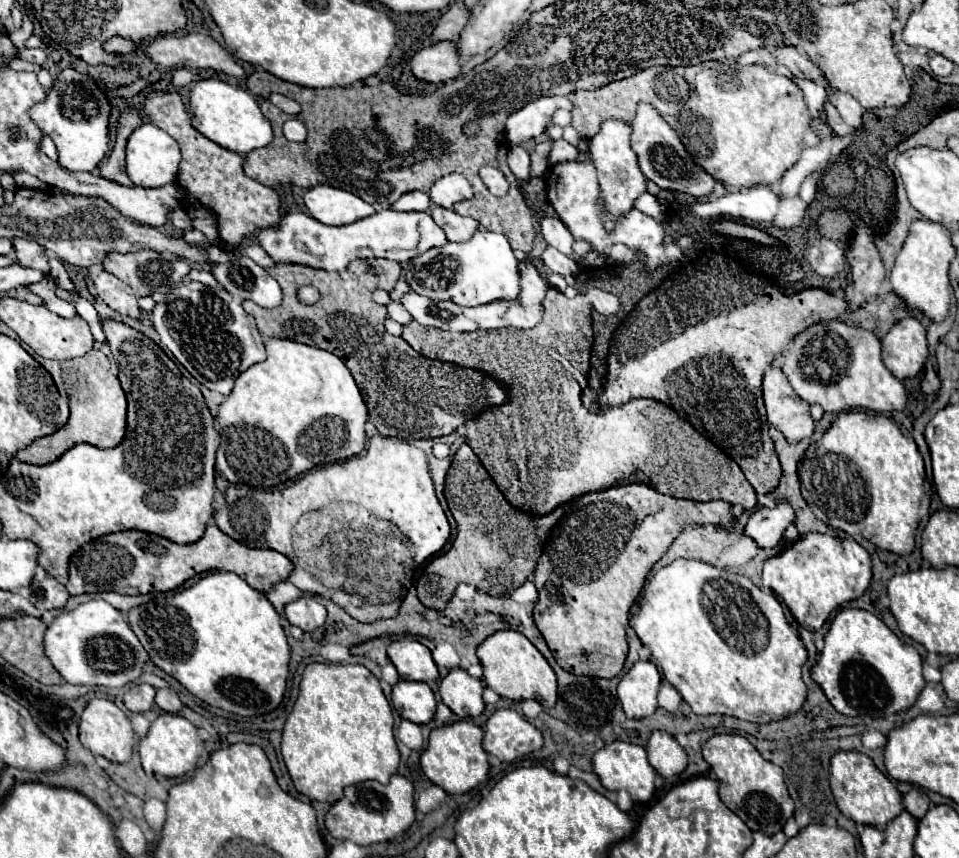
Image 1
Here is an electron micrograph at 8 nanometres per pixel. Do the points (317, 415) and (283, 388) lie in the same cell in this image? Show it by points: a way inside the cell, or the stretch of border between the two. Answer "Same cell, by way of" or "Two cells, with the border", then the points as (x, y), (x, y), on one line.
Same cell, by way of (305, 408)

